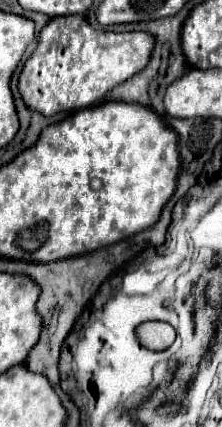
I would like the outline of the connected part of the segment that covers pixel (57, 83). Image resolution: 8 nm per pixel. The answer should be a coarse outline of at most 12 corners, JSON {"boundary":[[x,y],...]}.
{"boundary":[[52,18],[24,62],[24,104],[88,108],[150,60],[148,32]]}

